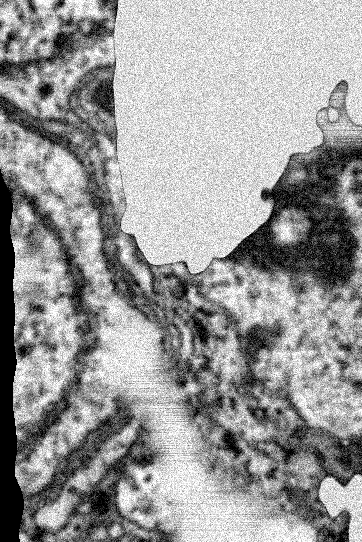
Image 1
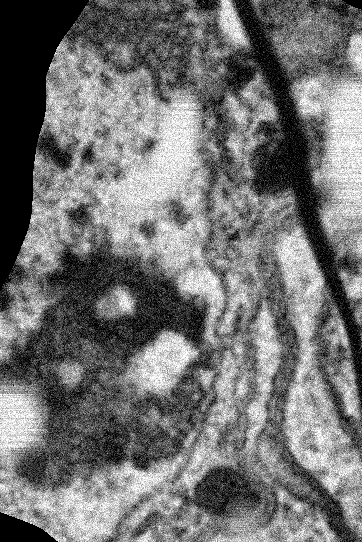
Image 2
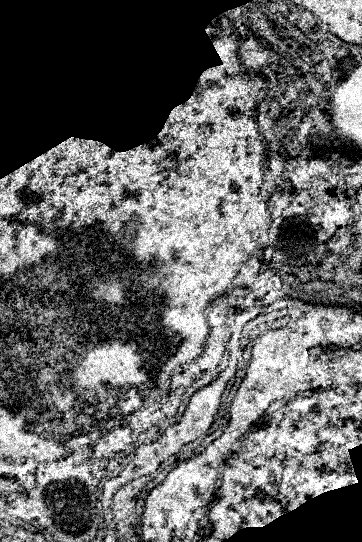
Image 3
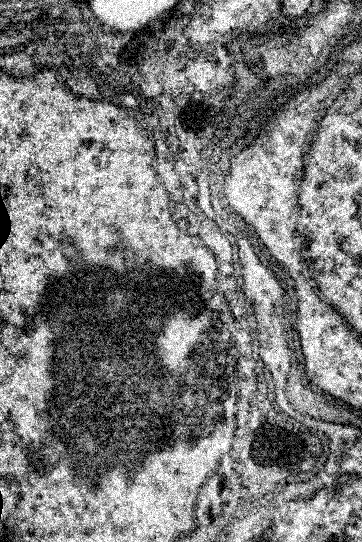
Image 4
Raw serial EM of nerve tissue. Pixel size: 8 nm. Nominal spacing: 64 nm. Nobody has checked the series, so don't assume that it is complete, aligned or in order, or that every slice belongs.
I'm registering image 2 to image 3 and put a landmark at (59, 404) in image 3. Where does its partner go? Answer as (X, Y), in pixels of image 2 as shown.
(149, 422)

